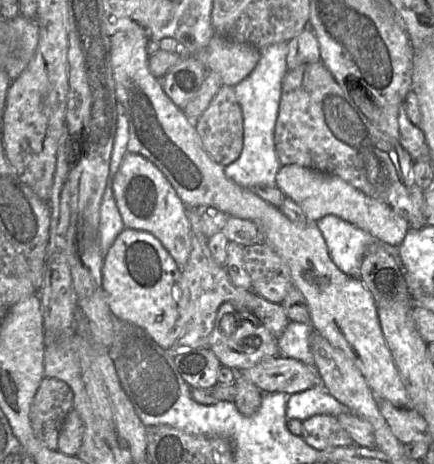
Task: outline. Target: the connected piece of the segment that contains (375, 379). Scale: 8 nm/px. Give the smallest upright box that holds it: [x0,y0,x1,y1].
[111,28,415,410]

